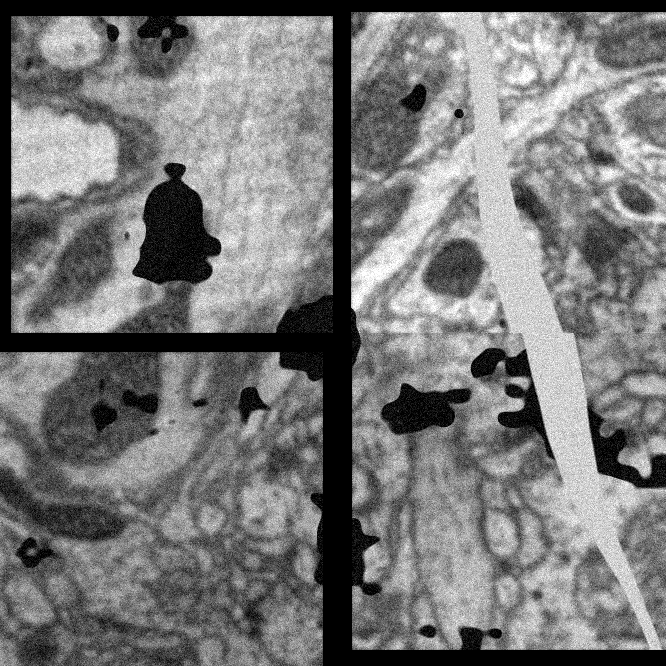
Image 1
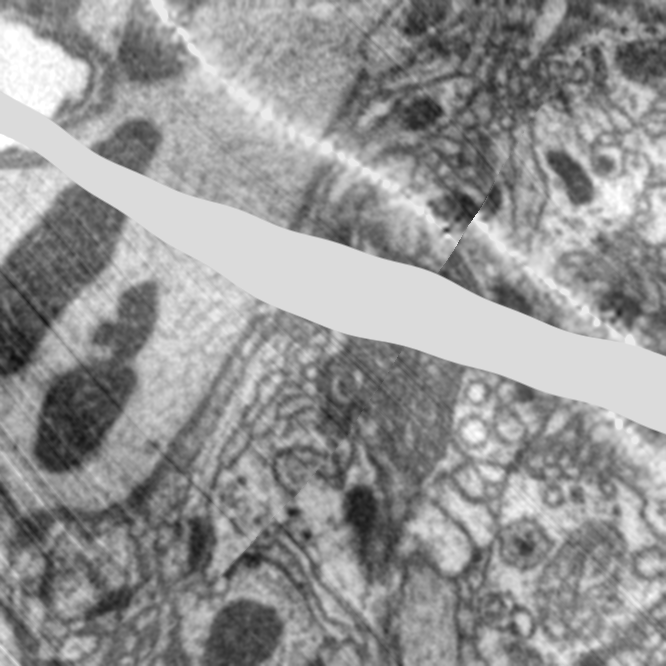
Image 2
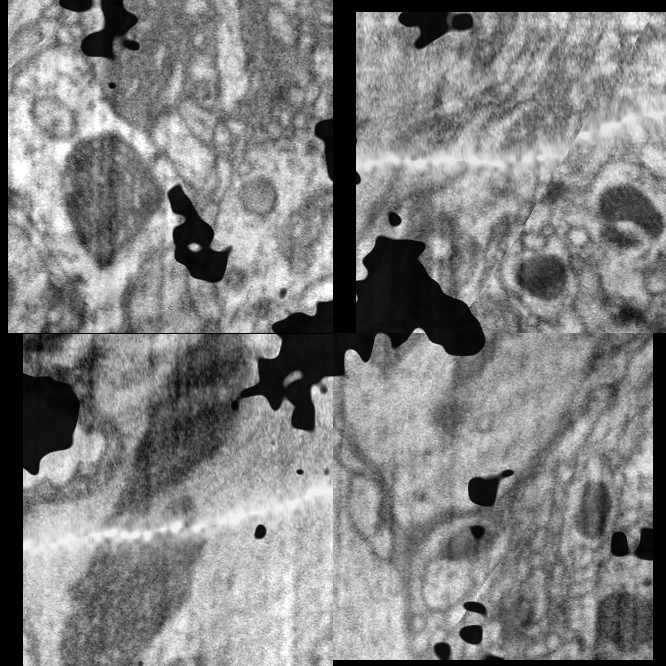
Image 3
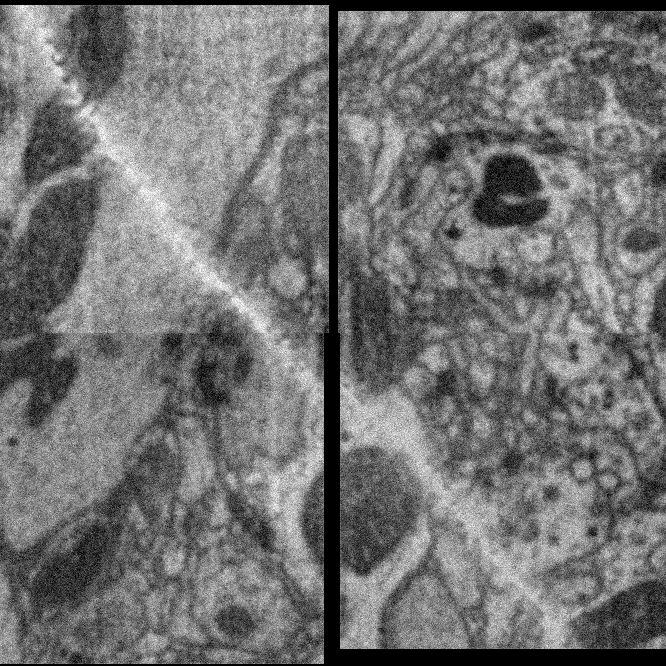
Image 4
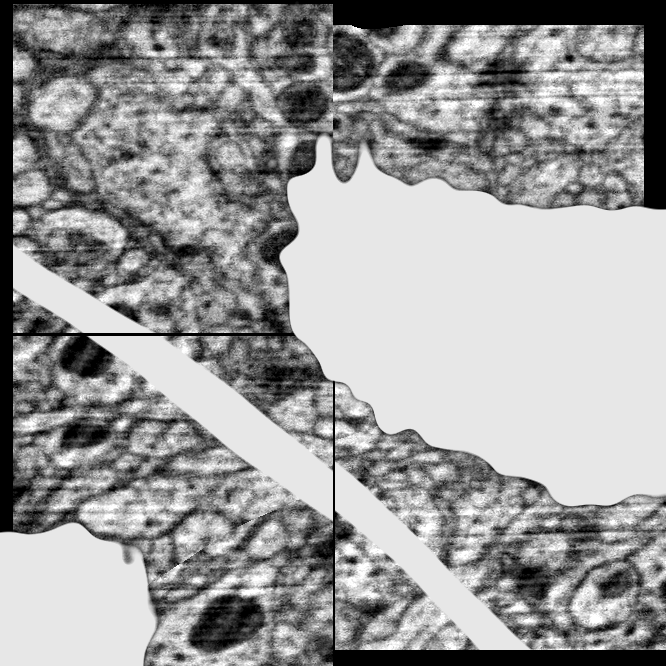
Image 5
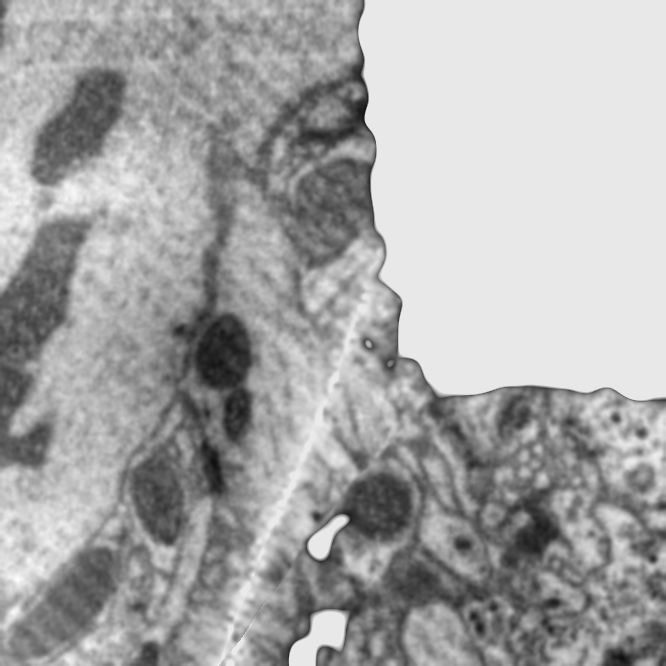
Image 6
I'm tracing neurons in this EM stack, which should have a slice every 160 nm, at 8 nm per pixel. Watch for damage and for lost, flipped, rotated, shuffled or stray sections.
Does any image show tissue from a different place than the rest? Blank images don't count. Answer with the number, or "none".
5

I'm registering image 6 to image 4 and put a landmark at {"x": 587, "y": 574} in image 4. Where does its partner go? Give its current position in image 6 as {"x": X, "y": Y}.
{"x": 607, "y": 595}

